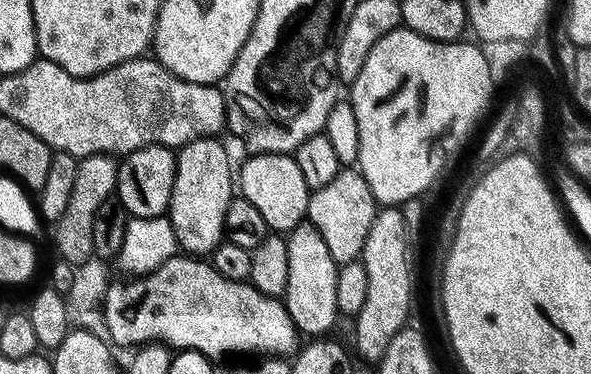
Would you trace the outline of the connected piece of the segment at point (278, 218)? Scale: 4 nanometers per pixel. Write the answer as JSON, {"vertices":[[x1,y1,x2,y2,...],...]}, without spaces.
{"vertices":[[257,152,238,168,238,192,262,213,262,219,273,233,287,234,305,223,310,189,298,170,295,155,287,152]]}

